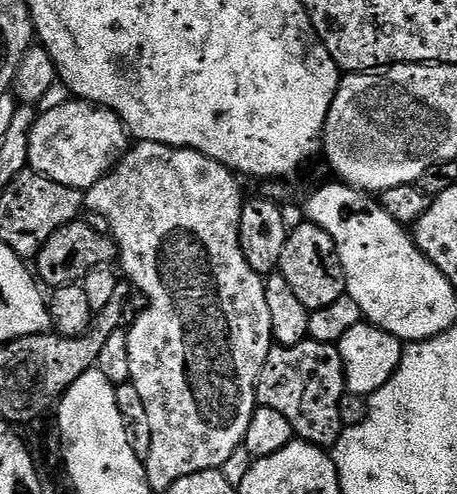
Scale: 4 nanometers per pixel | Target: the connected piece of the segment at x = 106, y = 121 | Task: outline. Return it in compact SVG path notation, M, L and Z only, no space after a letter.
M80 99L68 100L45 114L42 112L32 124L27 165L33 172L42 173L55 183L84 191L125 156L131 137L123 122L111 110Z

